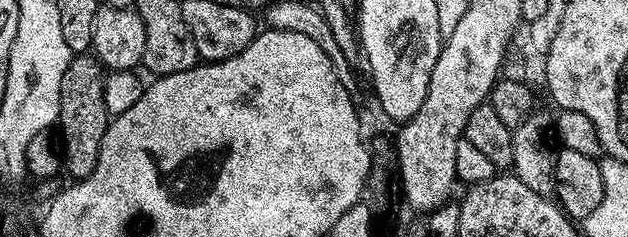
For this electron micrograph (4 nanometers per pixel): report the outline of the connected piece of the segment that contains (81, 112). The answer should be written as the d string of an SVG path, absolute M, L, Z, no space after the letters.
M94 56L72 57L69 68L65 68L65 76L61 76L61 100L59 101L59 121L57 130L63 133L61 138L61 162L72 175L72 179L87 178L93 168L97 168L97 156L101 148L101 140L107 131L109 115L105 108L103 83L104 67L99 65Z

